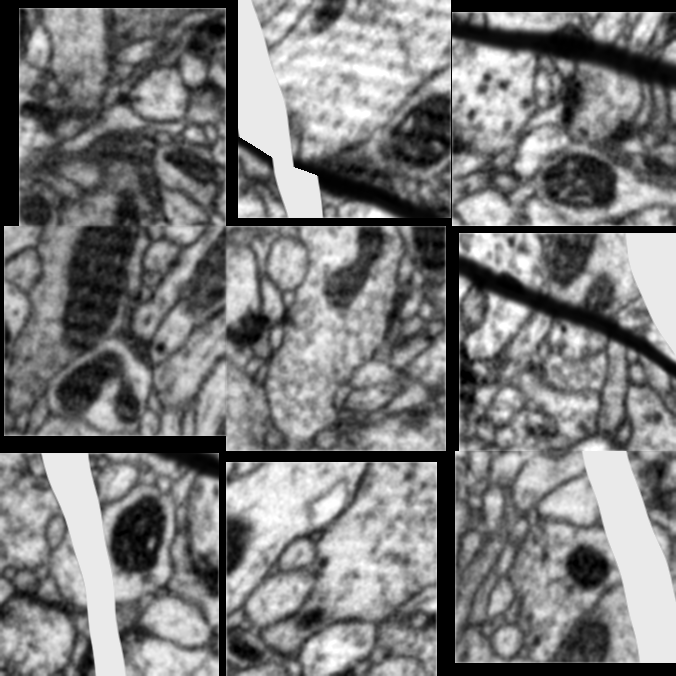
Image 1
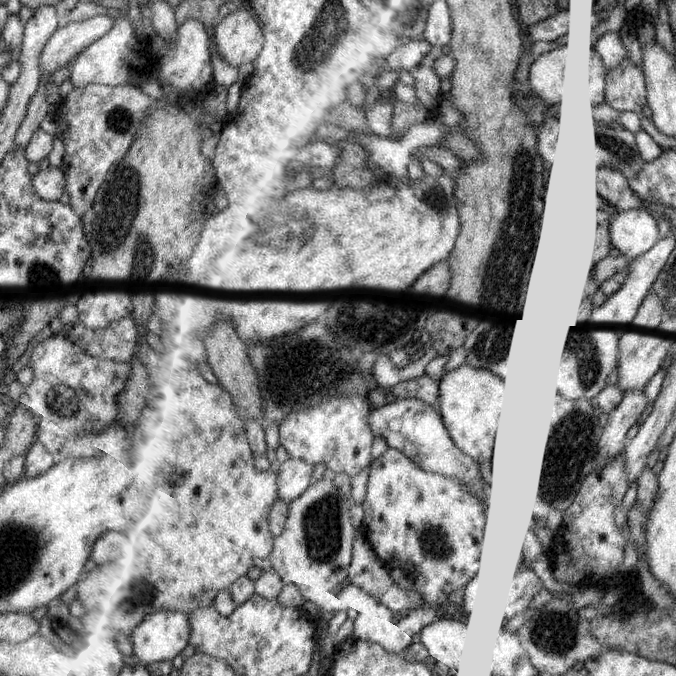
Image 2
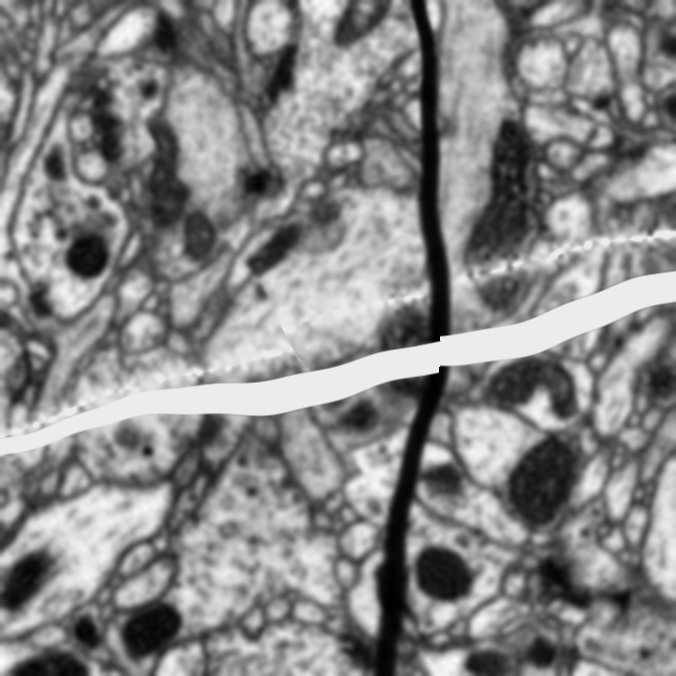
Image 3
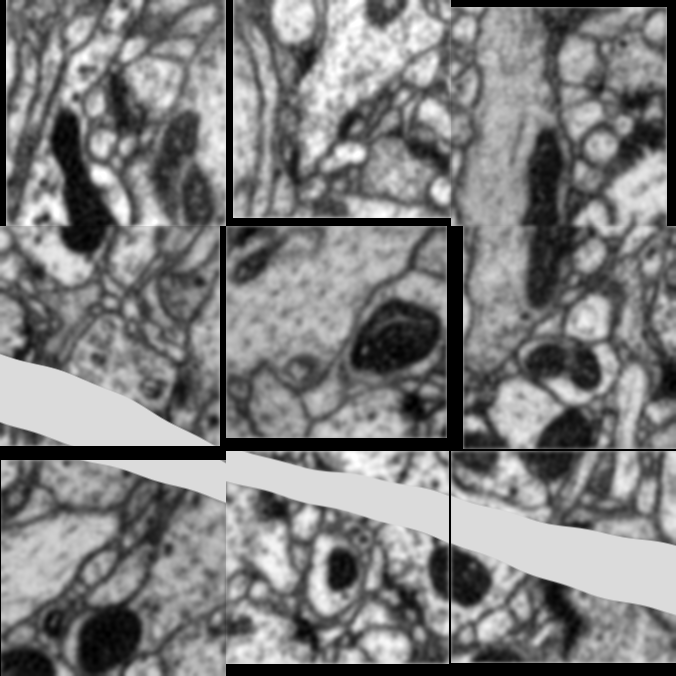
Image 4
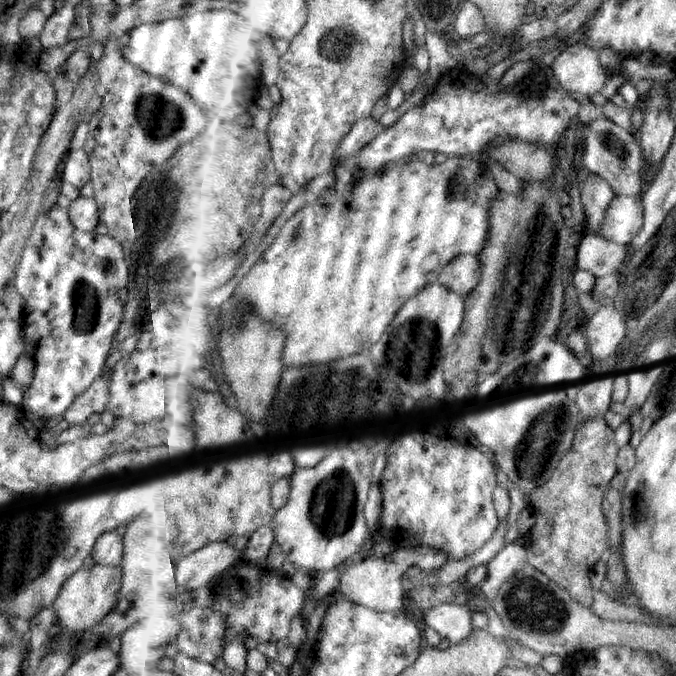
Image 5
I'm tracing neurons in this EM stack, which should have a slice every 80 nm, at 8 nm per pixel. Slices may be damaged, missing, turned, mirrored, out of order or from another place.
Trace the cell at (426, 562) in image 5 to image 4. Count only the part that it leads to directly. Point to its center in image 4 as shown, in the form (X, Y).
(390, 648)

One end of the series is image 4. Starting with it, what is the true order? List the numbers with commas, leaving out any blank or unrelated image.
4, 3, 2, 1, 5

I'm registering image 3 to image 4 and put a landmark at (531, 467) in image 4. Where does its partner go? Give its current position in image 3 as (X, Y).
(515, 505)

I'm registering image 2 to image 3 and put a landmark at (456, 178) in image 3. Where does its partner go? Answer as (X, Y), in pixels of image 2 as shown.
(479, 196)

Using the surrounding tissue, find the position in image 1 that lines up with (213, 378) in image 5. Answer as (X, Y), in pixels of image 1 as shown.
(647, 377)

